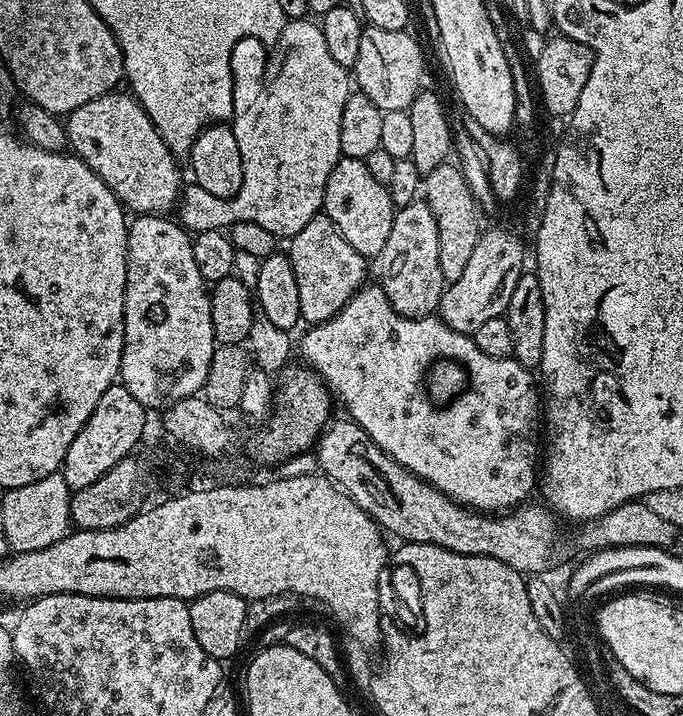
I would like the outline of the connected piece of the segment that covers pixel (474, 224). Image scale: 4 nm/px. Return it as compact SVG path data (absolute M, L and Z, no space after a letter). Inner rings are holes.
M453 162L440 164L433 172L427 173L422 184L423 199L428 201L430 210L438 222L438 262L442 266L442 278L448 283L458 282L465 267L478 246L482 231L480 225L480 204L464 177L464 172Z

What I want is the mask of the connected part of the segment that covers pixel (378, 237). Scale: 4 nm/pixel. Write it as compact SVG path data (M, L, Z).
M344 156L334 170L330 170L322 212L334 226L338 226L338 234L342 234L358 254L365 258L379 257L382 246L386 246L386 238L390 238L390 226L394 226L397 211L388 193L388 185L377 182L370 170L366 170L363 160Z

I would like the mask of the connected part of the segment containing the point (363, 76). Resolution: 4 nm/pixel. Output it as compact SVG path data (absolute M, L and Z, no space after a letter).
M368 26L362 34L358 62L354 69L354 84L383 113L406 110L422 91L423 84L420 83L424 80L424 52L410 33L408 30L378 30Z

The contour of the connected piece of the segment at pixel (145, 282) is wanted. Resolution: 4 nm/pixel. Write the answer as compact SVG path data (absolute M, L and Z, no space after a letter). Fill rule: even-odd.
M137 215L128 225L128 266L126 302L124 303L124 349L122 350L122 362L120 363L119 383L123 384L145 410L163 410L169 404L176 404L180 400L187 400L199 393L204 387L206 376L210 370L210 360L214 358L214 350L218 347L214 334L214 322L212 321L211 306L212 297L206 291L206 281L202 274L198 274L198 262L194 262L194 250L192 249L193 237L187 228L181 226L175 219L168 220L165 215L145 216Z

